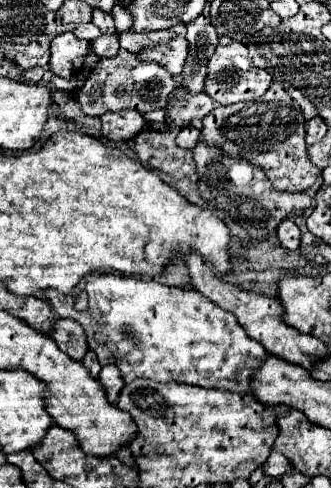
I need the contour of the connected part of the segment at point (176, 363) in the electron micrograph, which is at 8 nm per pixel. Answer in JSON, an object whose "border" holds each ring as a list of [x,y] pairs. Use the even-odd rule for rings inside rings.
{"border":[[[91,273],[83,277],[77,285],[77,293],[87,291],[89,307],[85,311],[75,311],[75,291],[61,293],[57,289],[43,289],[47,301],[61,319],[77,321],[85,335],[89,349],[97,355],[101,365],[115,365],[121,371],[125,383],[131,383],[137,377],[153,381],[179,381],[199,387],[217,387],[227,391],[249,391],[249,379],[255,369],[265,361],[267,351],[257,341],[249,339],[245,329],[237,323],[233,313],[223,311],[207,297],[195,289],[169,287],[155,281],[143,281],[135,277],[123,277],[115,273]]]}

